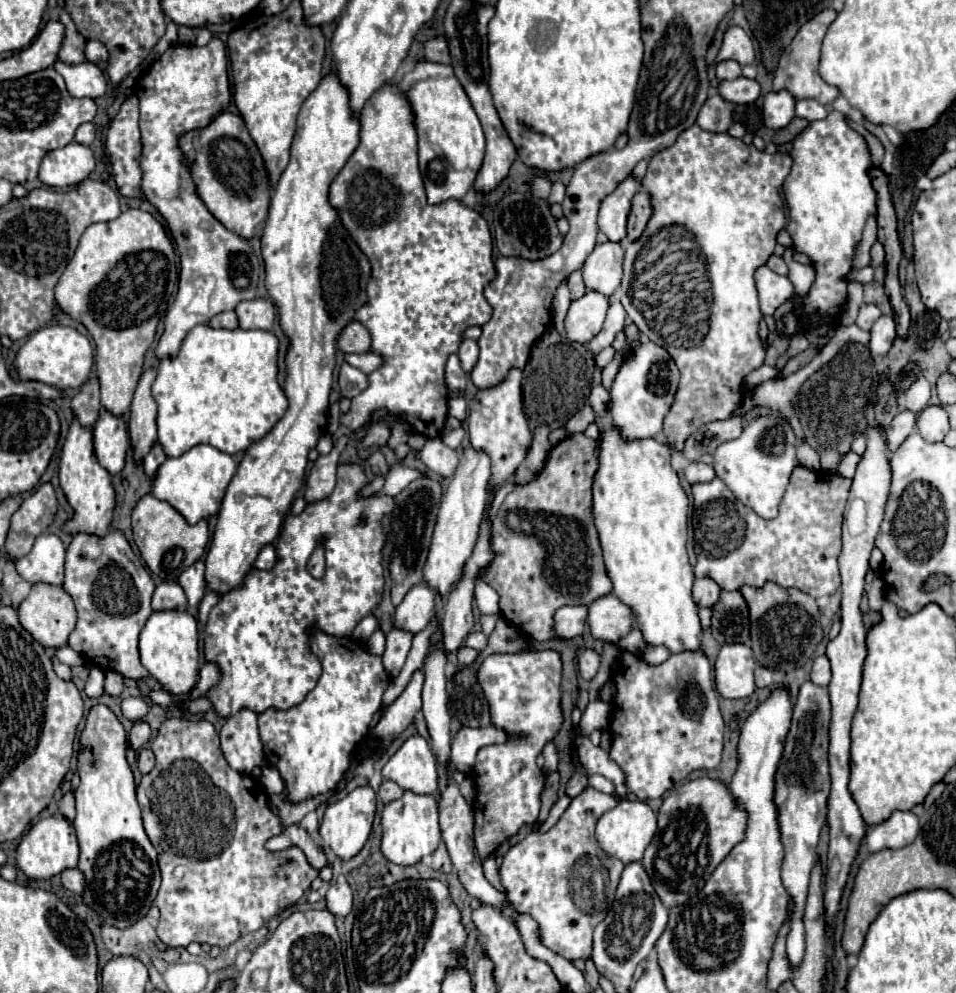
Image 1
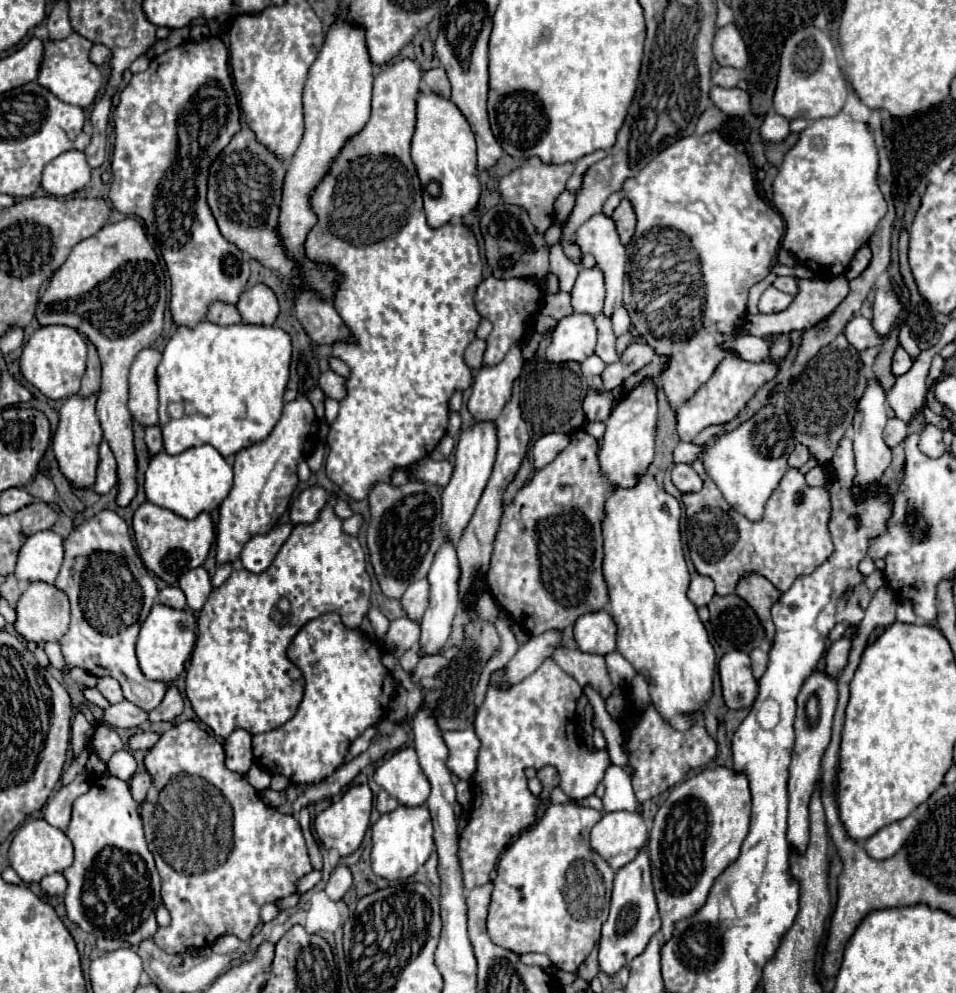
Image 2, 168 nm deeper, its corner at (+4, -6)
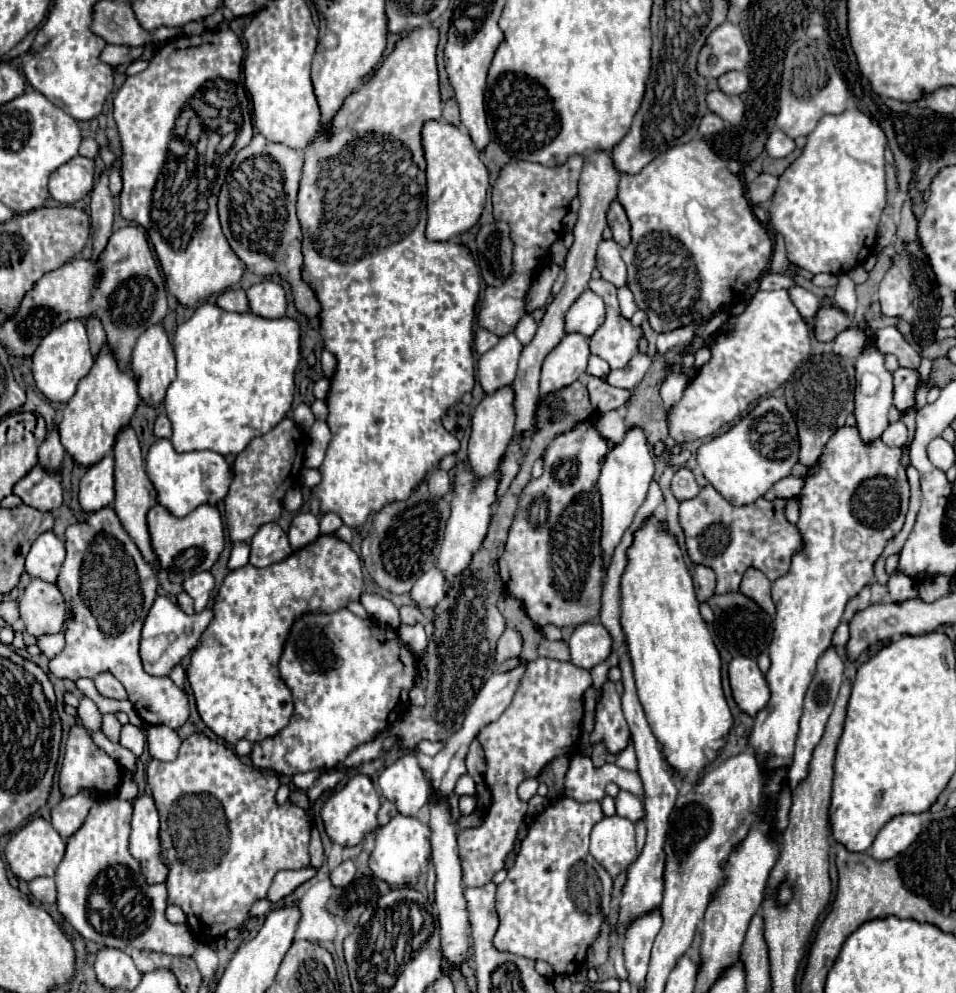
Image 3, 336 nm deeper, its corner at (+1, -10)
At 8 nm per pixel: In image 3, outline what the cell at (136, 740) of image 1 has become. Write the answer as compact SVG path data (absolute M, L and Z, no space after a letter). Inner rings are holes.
M150 725L146 729L146 735L148 735L148 751L154 759L160 759L160 761L176 759L176 753L182 741L174 733L174 729L166 725Z

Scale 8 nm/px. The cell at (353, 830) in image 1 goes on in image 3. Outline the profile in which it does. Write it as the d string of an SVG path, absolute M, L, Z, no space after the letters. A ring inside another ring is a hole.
M354 775L340 791L330 795L320 811L320 817L324 821L324 829L332 843L338 843L342 847L356 847L366 833L378 827L376 813L380 809L380 797L374 789L370 777L366 775Z

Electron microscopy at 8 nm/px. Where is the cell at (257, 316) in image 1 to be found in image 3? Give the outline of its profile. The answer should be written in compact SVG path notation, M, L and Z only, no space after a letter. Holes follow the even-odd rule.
M262 281L252 285L248 291L250 311L264 319L280 319L286 315L286 293L274 281Z

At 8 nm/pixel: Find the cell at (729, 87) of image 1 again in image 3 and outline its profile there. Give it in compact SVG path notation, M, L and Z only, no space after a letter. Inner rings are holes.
M710 91L706 97L708 109L716 115L720 115L724 121L738 125L744 117L744 103L738 95L726 95L722 91Z

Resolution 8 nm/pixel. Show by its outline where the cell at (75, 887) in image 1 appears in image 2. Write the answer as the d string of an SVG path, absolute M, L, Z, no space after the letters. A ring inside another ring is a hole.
M61 873L47 875L45 879L39 881L39 885L41 885L41 889L43 889L47 895L51 895L51 897L55 897L55 895L63 895L65 889L67 889L67 881L65 881L65 877L63 877Z

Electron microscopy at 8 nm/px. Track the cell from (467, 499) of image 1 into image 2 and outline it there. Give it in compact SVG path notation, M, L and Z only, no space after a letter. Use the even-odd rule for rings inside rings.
M475 421L469 429L465 429L459 437L455 449L455 471L449 485L443 489L443 531L449 541L457 541L461 531L469 523L479 497L491 477L493 463L497 455L497 427L493 421Z

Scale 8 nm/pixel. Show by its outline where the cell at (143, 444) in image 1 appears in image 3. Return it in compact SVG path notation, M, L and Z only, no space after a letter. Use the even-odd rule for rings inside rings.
M162 325L150 327L148 331L144 331L138 341L136 347L132 351L132 377L138 385L138 395L140 399L148 405L148 407L158 407L164 401L166 389L172 383L172 379L176 379L176 359L174 359L174 351L172 345L168 341L168 335L164 333Z

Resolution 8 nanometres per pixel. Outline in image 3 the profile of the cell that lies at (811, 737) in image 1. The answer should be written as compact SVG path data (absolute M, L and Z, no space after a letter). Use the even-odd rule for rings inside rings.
M830 647L818 661L818 669L816 669L816 675L808 687L808 693L806 693L806 699L804 699L804 713L802 713L802 719L800 719L800 731L798 731L798 739L796 739L796 751L794 751L794 761L792 761L792 767L788 771L788 787L794 791L806 777L808 777L808 769L810 769L810 761L812 761L812 753L814 753L814 747L820 743L822 735L824 735L824 727L826 727L826 721L828 717L832 715L834 711L834 703L836 703L836 697L838 697L838 691L840 691L840 685L844 681L844 665L842 665L842 659L838 657L838 653Z

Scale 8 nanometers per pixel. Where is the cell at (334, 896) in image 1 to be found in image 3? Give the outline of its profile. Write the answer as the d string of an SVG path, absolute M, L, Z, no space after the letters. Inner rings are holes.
M344 861L340 867L336 867L332 873L330 873L330 881L334 887L346 887L348 883L352 883L356 875L356 865L354 861Z

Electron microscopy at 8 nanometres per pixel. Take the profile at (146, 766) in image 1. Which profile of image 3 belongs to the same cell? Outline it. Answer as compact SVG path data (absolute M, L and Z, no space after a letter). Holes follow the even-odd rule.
M140 793L134 799L134 817L130 833L130 853L144 863L144 875L148 883L162 883L168 869L160 863L160 841L158 841L158 811L150 793Z

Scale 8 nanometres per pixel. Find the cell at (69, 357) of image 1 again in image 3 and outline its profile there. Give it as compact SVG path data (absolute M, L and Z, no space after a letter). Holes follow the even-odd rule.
M68 321L56 327L54 331L50 331L40 341L38 349L32 355L32 375L38 391L44 393L46 399L60 401L60 403L66 403L68 399L72 399L78 381L88 375L92 365L94 365L94 359L88 349L88 337L82 321Z

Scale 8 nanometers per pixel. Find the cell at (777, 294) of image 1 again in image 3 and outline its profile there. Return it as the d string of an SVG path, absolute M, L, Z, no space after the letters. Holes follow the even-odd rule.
M758 291L746 305L746 311L738 317L730 317L722 327L728 329L726 335L718 335L712 345L712 359L698 369L696 377L684 391L680 403L672 409L668 417L668 431L676 443L690 443L708 435L714 435L726 423L732 423L740 413L744 413L750 403L764 397L766 393L778 389L784 381L792 377L798 366L810 356L810 337L808 325L800 317L798 309L792 305L788 291Z

